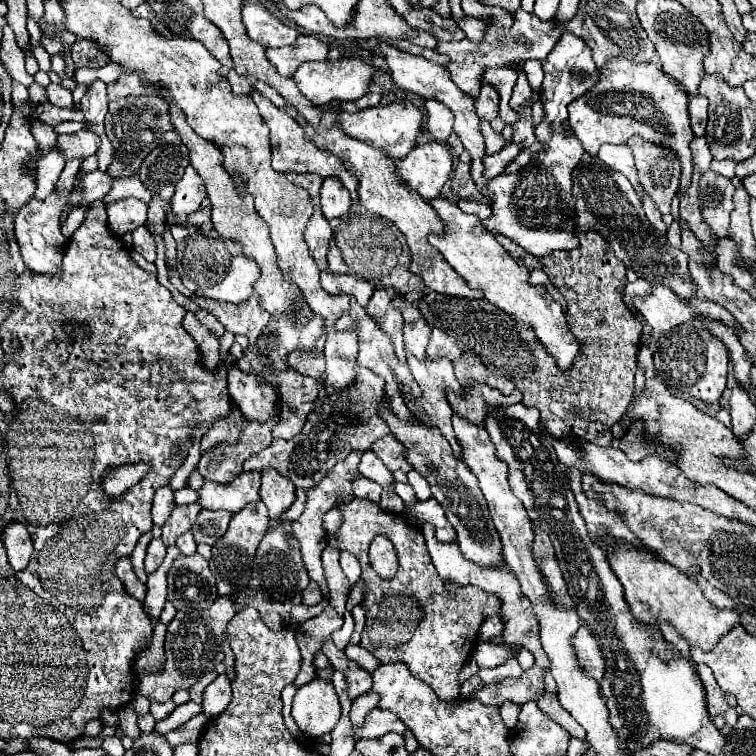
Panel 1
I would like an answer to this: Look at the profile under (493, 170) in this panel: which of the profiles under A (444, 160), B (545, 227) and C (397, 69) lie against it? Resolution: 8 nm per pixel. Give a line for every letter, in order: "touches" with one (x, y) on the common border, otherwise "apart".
A: apart
B: touches (496, 175)
C: touches (483, 168)

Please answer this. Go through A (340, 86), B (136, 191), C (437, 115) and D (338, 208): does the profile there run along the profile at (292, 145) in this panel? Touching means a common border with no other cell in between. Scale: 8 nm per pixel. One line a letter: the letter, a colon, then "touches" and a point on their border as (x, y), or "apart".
A: apart
B: apart
C: apart
D: touches (343, 185)

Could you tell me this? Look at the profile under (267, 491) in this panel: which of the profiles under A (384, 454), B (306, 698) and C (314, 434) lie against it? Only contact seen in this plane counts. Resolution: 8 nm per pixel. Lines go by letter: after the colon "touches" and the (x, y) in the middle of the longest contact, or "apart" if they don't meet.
A: apart
B: apart
C: touches (288, 480)

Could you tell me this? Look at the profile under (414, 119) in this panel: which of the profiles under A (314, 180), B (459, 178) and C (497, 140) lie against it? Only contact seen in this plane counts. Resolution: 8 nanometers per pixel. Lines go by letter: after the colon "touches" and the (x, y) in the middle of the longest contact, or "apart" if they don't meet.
A: apart
B: apart
C: apart

